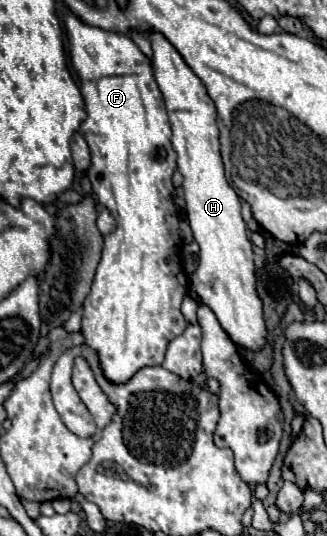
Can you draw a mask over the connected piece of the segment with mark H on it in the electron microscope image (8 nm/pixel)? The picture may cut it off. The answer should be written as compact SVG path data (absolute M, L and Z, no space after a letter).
M158 33L150 35L154 51L154 77L164 95L172 127L172 145L178 155L178 171L184 175L184 199L194 241L200 247L198 269L190 277L190 287L208 305L228 337L242 349L262 351L266 345L266 323L262 301L256 293L254 253L240 215L240 197L228 185L220 159L216 107L202 81L184 63L180 53Z

